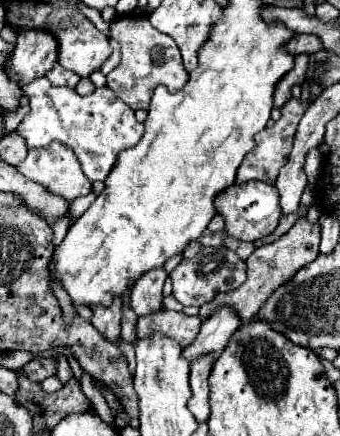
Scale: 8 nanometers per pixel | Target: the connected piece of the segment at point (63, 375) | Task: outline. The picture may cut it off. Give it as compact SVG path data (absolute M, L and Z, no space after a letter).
M57 355L57 359L59 359L57 377L61 379L61 383L67 383L67 381L73 377L73 371L71 371L71 367L69 367L69 361L67 361L67 357L63 357L63 355Z

